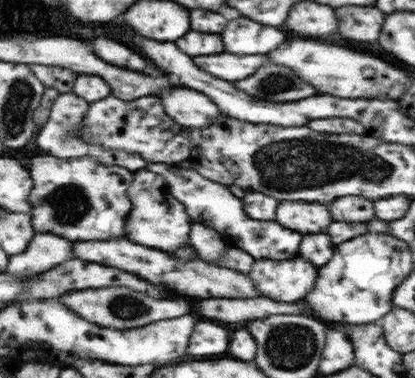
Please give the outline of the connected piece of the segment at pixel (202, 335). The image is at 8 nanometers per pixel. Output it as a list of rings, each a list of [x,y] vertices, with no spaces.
[[[200,323],[196,327],[196,335],[192,337],[190,355],[194,357],[210,357],[222,355],[232,345],[232,333],[226,327],[216,323]]]

